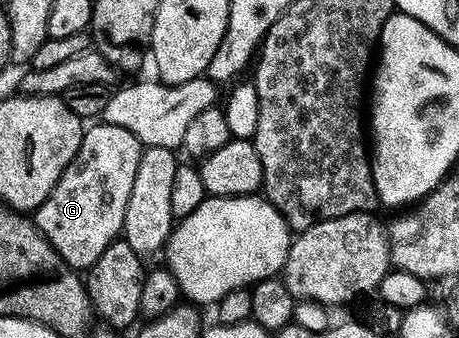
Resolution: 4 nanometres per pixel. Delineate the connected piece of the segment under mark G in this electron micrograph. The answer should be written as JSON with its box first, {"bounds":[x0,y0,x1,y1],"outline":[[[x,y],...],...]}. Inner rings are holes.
{"bounds":[33,122,144,268],"outline":[[[95,122],[84,131],[74,160],[61,174],[57,186],[33,213],[39,233],[57,250],[70,268],[91,268],[114,240],[120,239],[125,222],[125,206],[133,194],[137,162],[144,145],[129,130],[106,122]]]}

